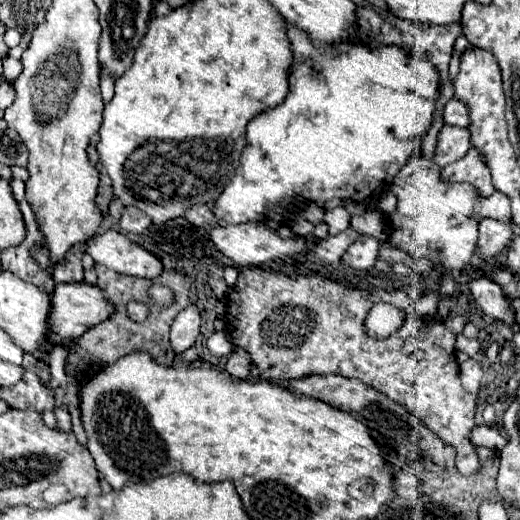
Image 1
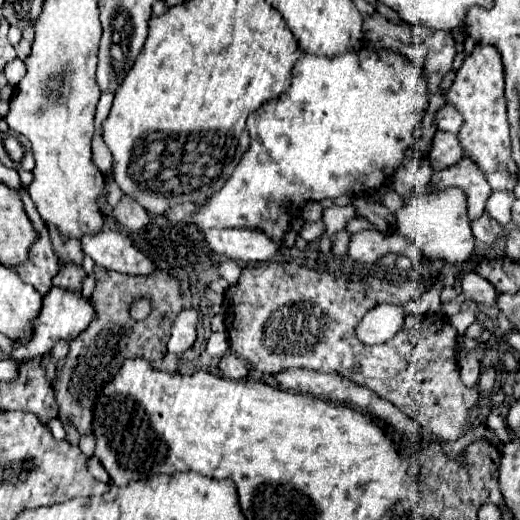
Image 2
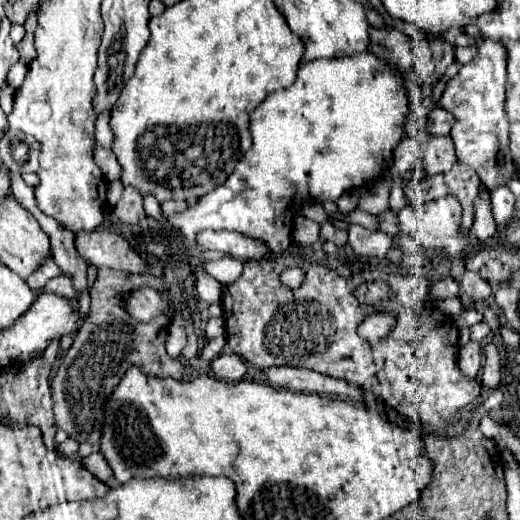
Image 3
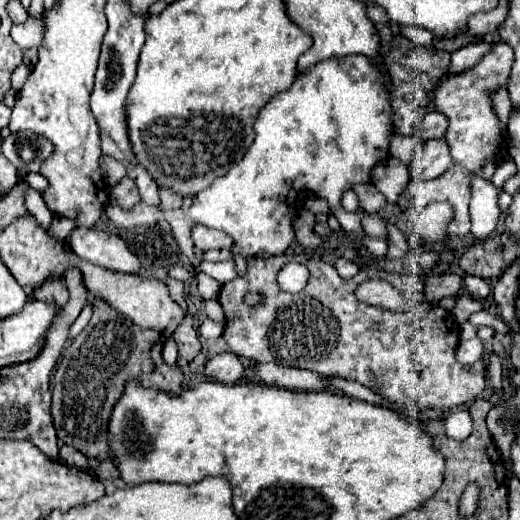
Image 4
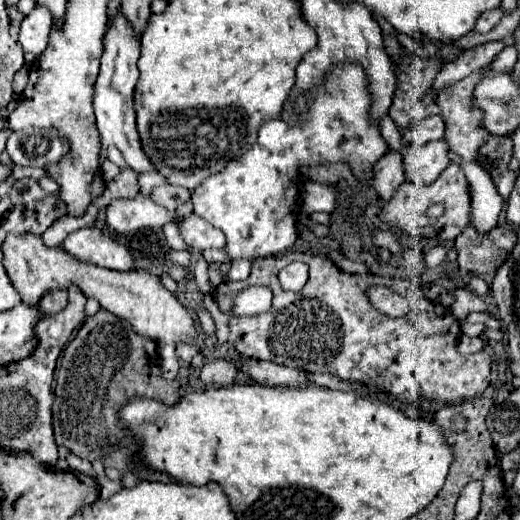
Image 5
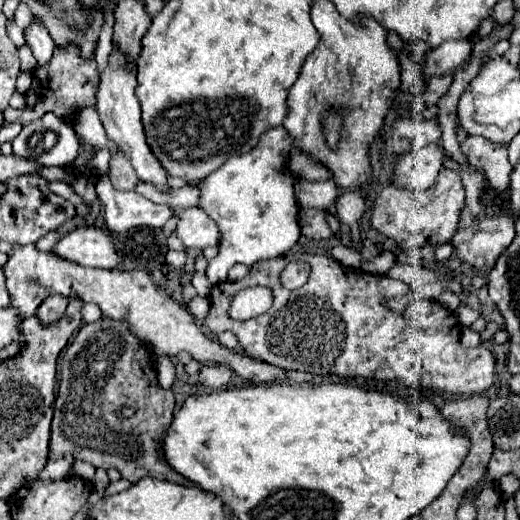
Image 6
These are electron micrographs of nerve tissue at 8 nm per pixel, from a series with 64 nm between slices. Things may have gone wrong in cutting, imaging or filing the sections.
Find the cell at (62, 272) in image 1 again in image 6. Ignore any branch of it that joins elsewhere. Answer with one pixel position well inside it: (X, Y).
(51, 311)

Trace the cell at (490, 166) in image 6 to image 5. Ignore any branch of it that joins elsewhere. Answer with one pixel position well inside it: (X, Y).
(495, 158)

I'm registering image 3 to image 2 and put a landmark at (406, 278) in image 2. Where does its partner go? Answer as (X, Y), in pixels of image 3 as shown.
(406, 278)

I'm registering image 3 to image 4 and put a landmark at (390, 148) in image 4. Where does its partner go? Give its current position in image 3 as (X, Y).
(390, 148)

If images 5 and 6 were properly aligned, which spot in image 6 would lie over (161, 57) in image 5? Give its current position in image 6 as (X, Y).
(161, 57)

